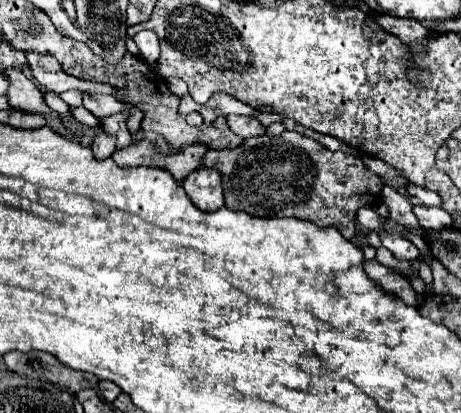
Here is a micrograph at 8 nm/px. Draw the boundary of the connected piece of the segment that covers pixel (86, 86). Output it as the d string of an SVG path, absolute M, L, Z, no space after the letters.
M26 52L26 60L28 66L32 70L32 76L36 78L36 82L42 86L42 90L46 92L66 92L66 90L80 90L80 92L93 92L99 94L113 95L115 89L107 84L94 81L84 81L68 76L56 62L56 58L52 58L50 54L34 54L34 52Z

